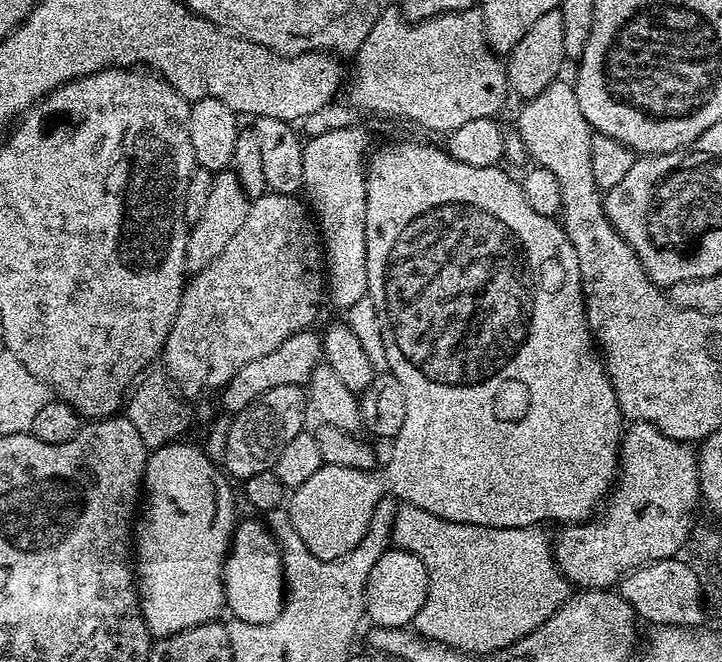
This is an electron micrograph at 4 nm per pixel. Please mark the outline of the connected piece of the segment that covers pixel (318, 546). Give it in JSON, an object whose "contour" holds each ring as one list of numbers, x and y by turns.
{"contour":[[324,464,318,469,317,473,306,478,305,482,302,482,298,488,291,491,286,504,288,518,294,526,295,532,302,538,302,542,305,542,306,548,316,558,323,561,340,560,365,537,378,502,385,499,394,490,395,478,395,474,389,474,383,468,362,470]]}

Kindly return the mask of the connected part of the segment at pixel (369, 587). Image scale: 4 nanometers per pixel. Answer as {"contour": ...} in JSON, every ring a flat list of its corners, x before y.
{"contour":[[389,547,388,551,374,562,364,587,364,611,367,619,377,628,402,628,411,625,418,610,429,603,428,576,430,569,414,554,401,548]]}

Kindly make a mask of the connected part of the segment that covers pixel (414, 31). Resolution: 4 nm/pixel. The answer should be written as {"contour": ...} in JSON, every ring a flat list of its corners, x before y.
{"contour":[[390,6,380,15,378,22,374,22,374,30,366,34,366,42,362,42,362,46,355,52,354,60,356,65,352,72,350,68,346,80,347,103,365,113,385,112,388,116,413,120,432,132,451,134,475,119,495,117,504,99,510,96,507,71,501,57,488,46,484,33,484,15,476,6,464,8,461,12,443,12,441,16,415,22]]}

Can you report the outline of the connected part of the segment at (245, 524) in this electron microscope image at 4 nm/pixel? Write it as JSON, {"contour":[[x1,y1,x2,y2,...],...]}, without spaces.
{"contour":[[243,520,235,525,228,556,224,559,224,603,235,619,247,624,274,622,286,599,280,545,267,523]]}

